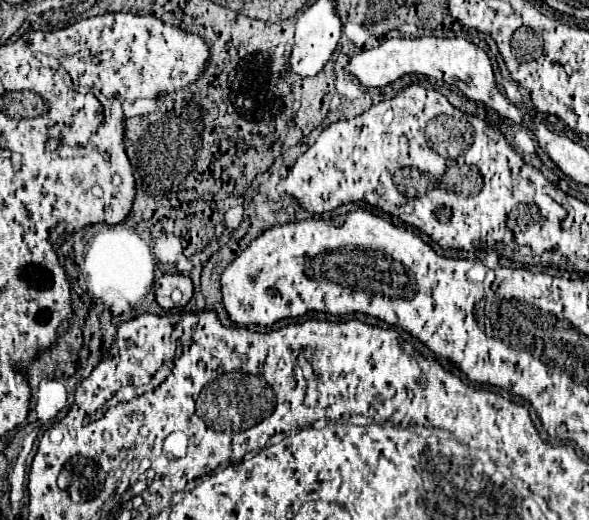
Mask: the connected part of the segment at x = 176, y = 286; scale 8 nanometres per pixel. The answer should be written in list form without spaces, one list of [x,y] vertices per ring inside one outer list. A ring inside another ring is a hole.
[[[162,275],[156,281],[156,301],[164,309],[183,307],[192,299],[192,279],[188,275]]]

